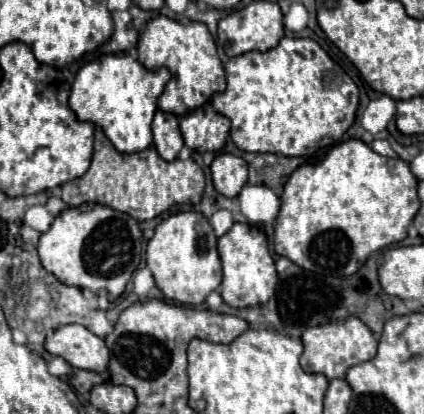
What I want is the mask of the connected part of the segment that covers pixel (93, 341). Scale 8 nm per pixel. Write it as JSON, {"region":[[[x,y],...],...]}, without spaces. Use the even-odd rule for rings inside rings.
{"region":[[[67,324],[57,328],[45,340],[45,350],[65,358],[69,364],[81,370],[105,372],[109,364],[109,350],[103,338],[81,324]]]}

